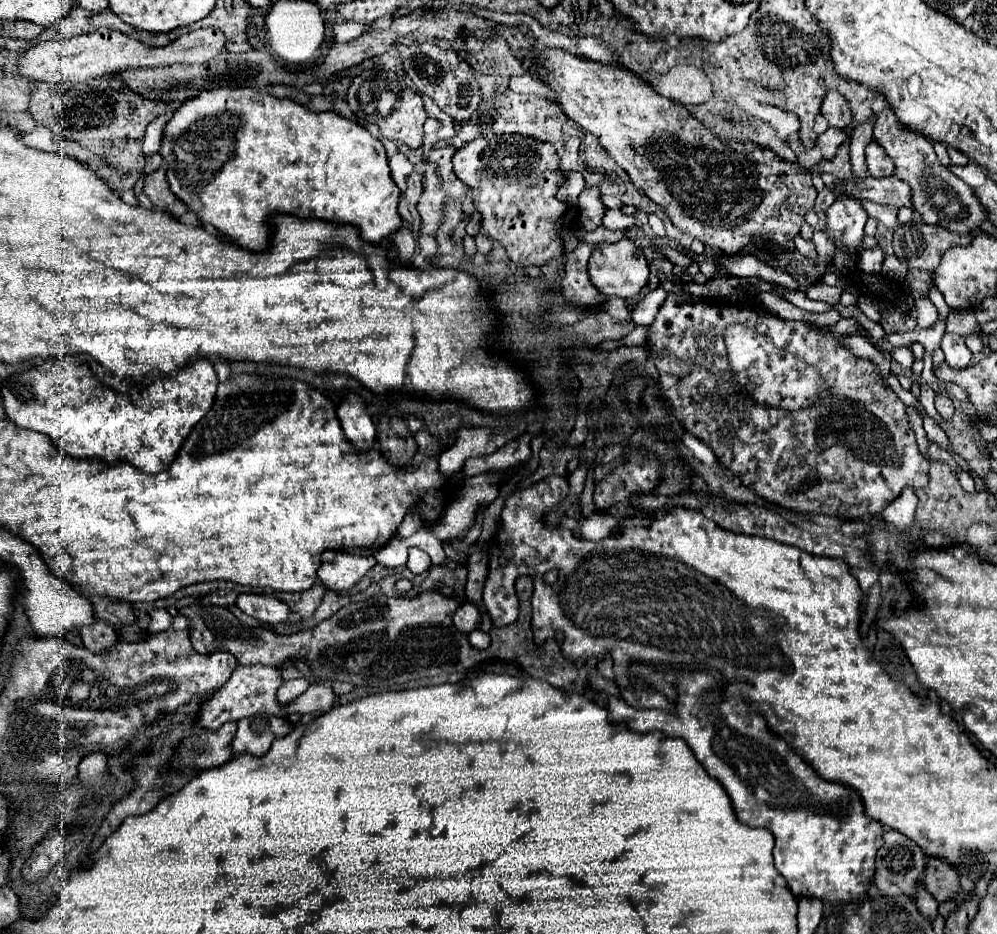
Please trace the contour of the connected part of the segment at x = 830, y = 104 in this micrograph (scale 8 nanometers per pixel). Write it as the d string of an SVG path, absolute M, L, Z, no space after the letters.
M835 89L827 91L823 105L821 105L821 113L829 121L829 125L833 125L833 127L847 127L853 119L847 99L843 95L835 93Z

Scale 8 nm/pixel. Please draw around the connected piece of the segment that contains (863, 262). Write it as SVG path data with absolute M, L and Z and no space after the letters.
M877 245L875 249L865 249L859 253L857 269L861 269L863 273L869 273L869 275L879 275L881 263L883 263L883 249Z

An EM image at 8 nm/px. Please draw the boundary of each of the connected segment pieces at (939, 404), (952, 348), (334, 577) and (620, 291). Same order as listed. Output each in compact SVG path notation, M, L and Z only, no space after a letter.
M939 393L935 397L935 407L937 407L937 411L939 411L939 415L941 415L943 421L949 421L953 417L953 413L955 413L955 407L953 407L953 401L951 401L949 395L941 395Z
M945 333L943 335L943 341L941 341L941 349L945 353L945 359L951 367L955 369L963 369L963 367L969 367L971 359L973 359L973 353L967 349L965 345L965 339L959 337L959 335L949 335Z
M337 553L331 563L319 567L319 579L329 591L347 591L377 563L374 556L363 557L353 553Z
M621 239L617 243L601 243L599 249L593 251L589 257L589 277L593 285L607 297L623 297L623 299L635 299L641 289L649 283L649 263L639 247L631 239Z

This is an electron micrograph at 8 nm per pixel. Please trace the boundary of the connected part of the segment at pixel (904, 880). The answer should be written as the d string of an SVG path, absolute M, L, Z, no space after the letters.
M887 829L883 833L883 845L877 853L877 861L875 861L875 887L883 893L883 895L909 895L915 897L915 883L919 879L923 879L923 869L925 869L925 853L923 849L919 849L919 845L915 845L915 841L911 841L909 837L905 837L903 833L895 831L895 829Z

